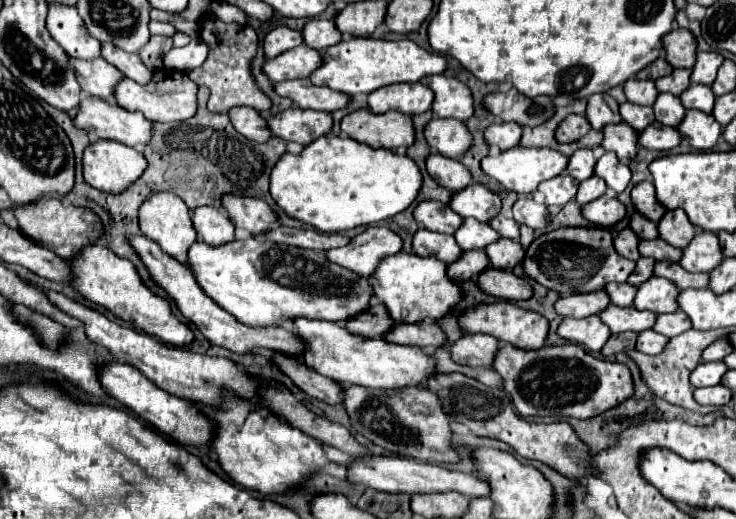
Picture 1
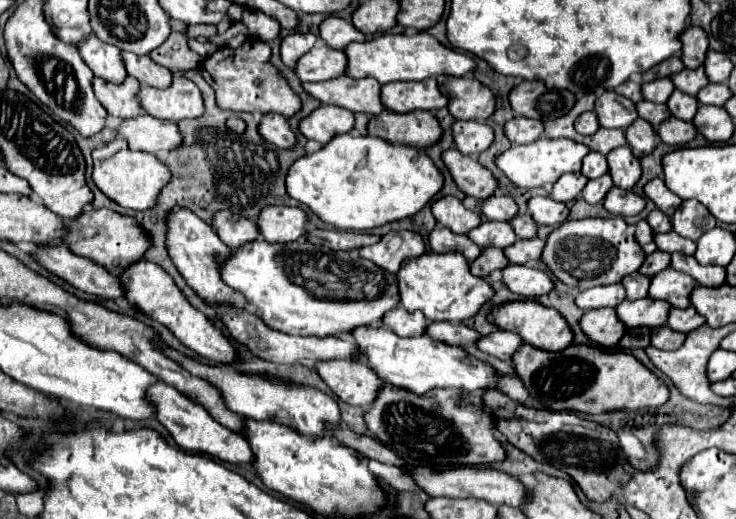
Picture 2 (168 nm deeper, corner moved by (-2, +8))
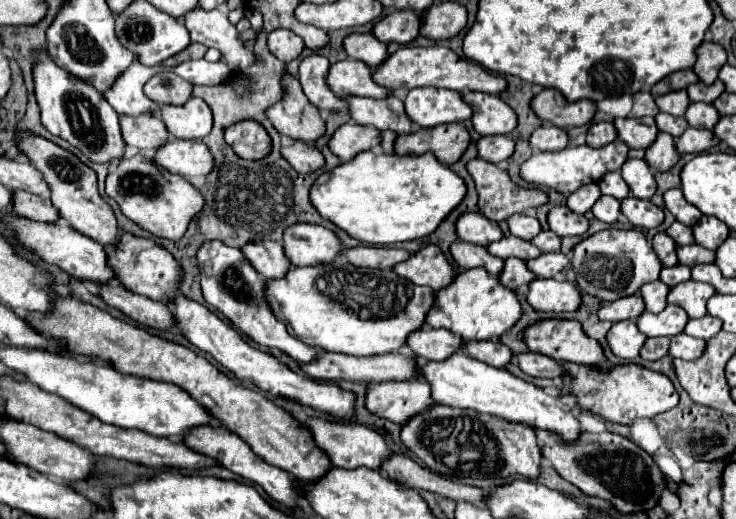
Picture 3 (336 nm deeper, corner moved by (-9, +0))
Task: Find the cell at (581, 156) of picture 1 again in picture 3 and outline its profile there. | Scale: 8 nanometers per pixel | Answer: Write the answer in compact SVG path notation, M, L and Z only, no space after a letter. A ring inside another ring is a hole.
M606 172L606 176L602 176L598 180L598 186L600 186L602 194L610 194L610 196L614 196L618 200L622 200L622 198L626 198L630 194L626 182L620 176L620 172Z

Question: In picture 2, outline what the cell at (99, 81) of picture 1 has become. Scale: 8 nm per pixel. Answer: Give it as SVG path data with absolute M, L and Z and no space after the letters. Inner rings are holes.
M127 76L125 84L121 84L121 86L109 84L99 78L93 80L95 96L103 104L103 108L109 112L109 116L119 118L119 120L129 120L129 118L143 114L143 108L139 104L139 96L137 96L139 88L141 88L141 84L131 76Z

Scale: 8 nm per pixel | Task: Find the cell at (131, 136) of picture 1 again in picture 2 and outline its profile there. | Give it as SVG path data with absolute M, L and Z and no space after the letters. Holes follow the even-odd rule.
M149 114L125 120L117 130L125 136L131 150L157 154L161 150L171 152L183 146L183 138L175 122L159 120Z

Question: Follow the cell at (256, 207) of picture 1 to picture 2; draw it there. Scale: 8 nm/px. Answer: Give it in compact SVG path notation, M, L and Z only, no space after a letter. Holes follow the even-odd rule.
M269 206L259 214L259 230L267 242L293 242L307 234L309 218L301 208Z

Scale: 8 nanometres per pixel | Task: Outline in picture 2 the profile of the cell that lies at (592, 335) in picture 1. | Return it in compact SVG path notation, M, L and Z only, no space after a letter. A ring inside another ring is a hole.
M597 308L585 312L581 318L581 328L601 348L615 348L627 330L615 308Z

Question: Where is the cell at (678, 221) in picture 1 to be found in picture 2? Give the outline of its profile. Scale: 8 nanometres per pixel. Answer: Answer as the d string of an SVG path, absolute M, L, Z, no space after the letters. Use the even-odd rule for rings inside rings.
M685 200L679 210L673 214L673 230L685 238L691 240L699 240L707 230L717 226L715 216L711 216L711 212L699 204L697 200Z

